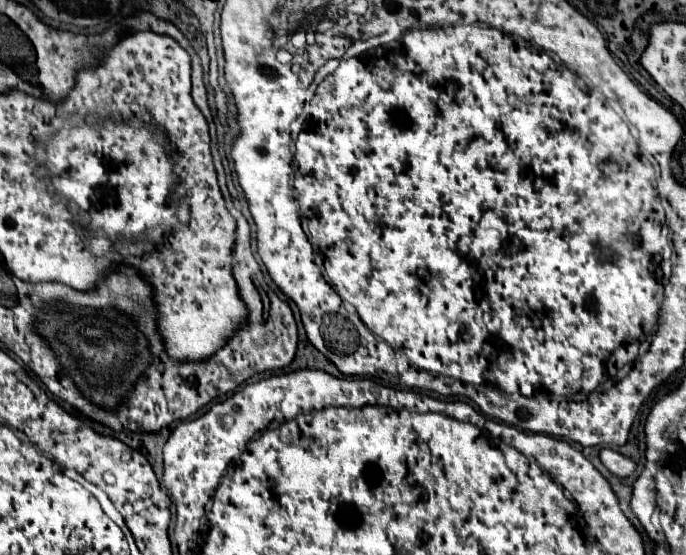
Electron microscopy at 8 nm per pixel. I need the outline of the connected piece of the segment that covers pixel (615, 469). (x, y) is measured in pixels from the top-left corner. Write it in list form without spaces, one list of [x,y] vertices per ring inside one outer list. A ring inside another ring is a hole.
[[[602,449],[600,451],[600,461],[616,477],[628,477],[636,469],[636,465],[634,465],[632,459],[624,457],[624,455],[620,455],[618,451],[612,451],[612,449]]]

